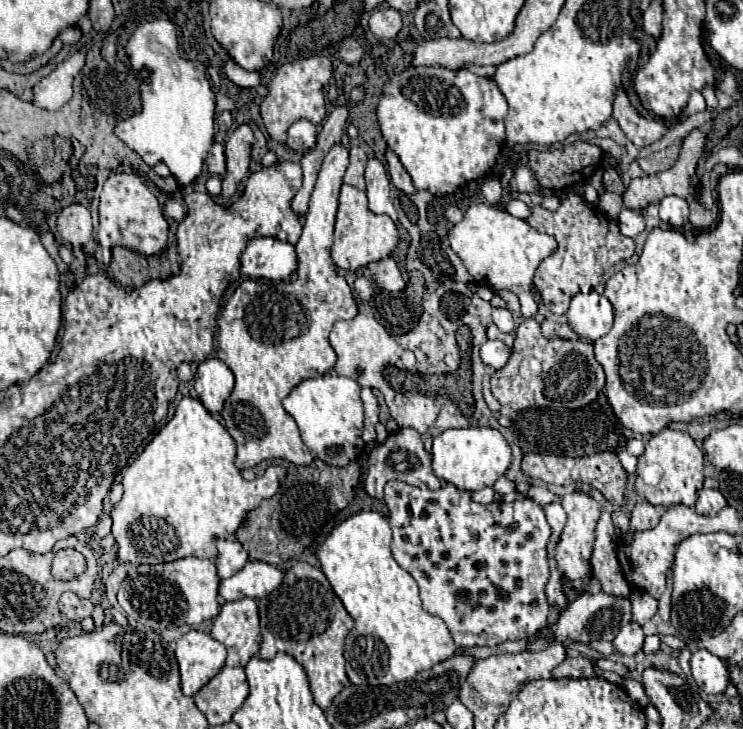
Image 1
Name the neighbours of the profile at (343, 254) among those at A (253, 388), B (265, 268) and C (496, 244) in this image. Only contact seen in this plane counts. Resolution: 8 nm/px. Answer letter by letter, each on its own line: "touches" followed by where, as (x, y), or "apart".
A: touches (333, 228)
B: apart
C: apart

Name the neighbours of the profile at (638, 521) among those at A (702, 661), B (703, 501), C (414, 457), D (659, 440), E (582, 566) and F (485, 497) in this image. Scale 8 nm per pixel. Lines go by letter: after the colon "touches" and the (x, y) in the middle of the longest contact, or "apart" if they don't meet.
A: apart
B: apart
C: apart
D: touches (653, 505)
E: apart
F: apart

